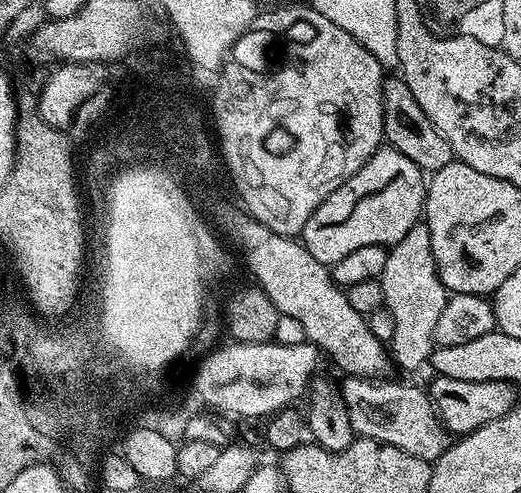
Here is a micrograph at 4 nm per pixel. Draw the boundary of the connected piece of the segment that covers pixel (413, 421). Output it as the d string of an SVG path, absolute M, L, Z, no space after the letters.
M349 376L341 379L341 394L355 435L400 448L400 452L408 452L408 456L433 464L446 451L452 438L430 405L429 393L423 387L421 390L406 382L385 382Z

